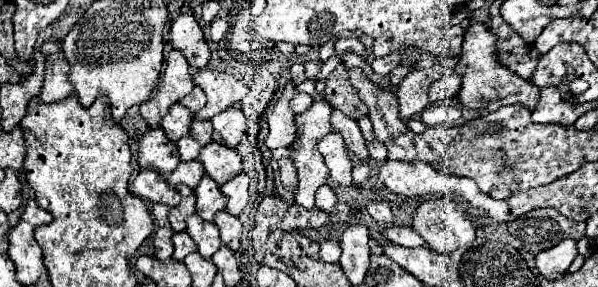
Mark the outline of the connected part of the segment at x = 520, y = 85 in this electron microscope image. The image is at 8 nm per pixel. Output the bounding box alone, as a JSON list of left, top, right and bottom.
[455,23,539,111]

